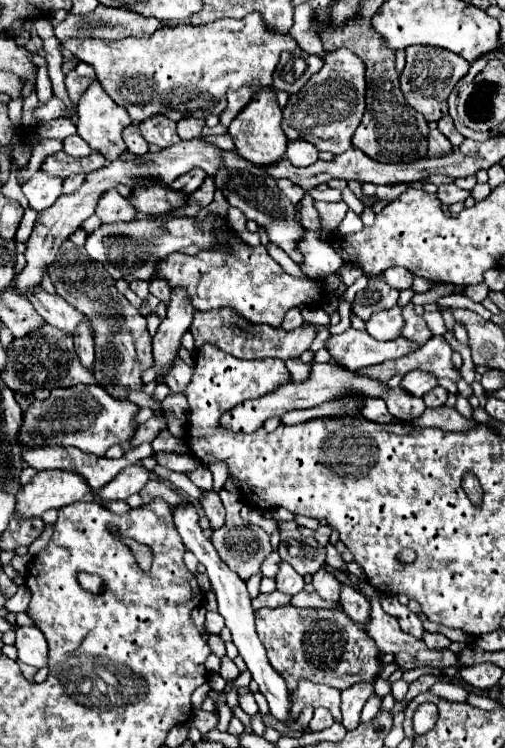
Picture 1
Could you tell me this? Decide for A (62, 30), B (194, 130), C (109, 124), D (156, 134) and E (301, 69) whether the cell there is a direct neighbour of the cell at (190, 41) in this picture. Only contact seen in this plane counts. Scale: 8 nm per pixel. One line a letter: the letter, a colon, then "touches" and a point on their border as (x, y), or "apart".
A: touches (113, 39)
B: touches (191, 116)
C: touches (114, 100)
D: touches (158, 113)
E: touches (278, 62)

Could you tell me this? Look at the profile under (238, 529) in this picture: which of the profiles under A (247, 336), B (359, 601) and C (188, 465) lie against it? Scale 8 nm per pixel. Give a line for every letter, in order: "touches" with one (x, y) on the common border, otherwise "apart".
A: apart
B: apart
C: apart

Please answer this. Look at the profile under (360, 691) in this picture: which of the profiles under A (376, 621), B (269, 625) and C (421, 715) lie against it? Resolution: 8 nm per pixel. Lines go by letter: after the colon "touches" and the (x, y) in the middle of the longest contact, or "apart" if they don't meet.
A: apart
B: touches (357, 683)
C: apart

